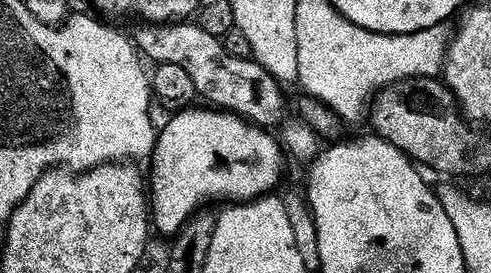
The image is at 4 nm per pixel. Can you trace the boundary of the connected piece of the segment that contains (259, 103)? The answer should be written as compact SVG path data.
M197 22L142 23L140 27L135 35L140 55L146 61L153 60L154 65L170 64L187 70L187 75L195 82L198 97L214 109L234 113L258 126L280 125L286 119L286 89L281 83L270 72L263 70L256 60L233 57L220 39L207 34Z

